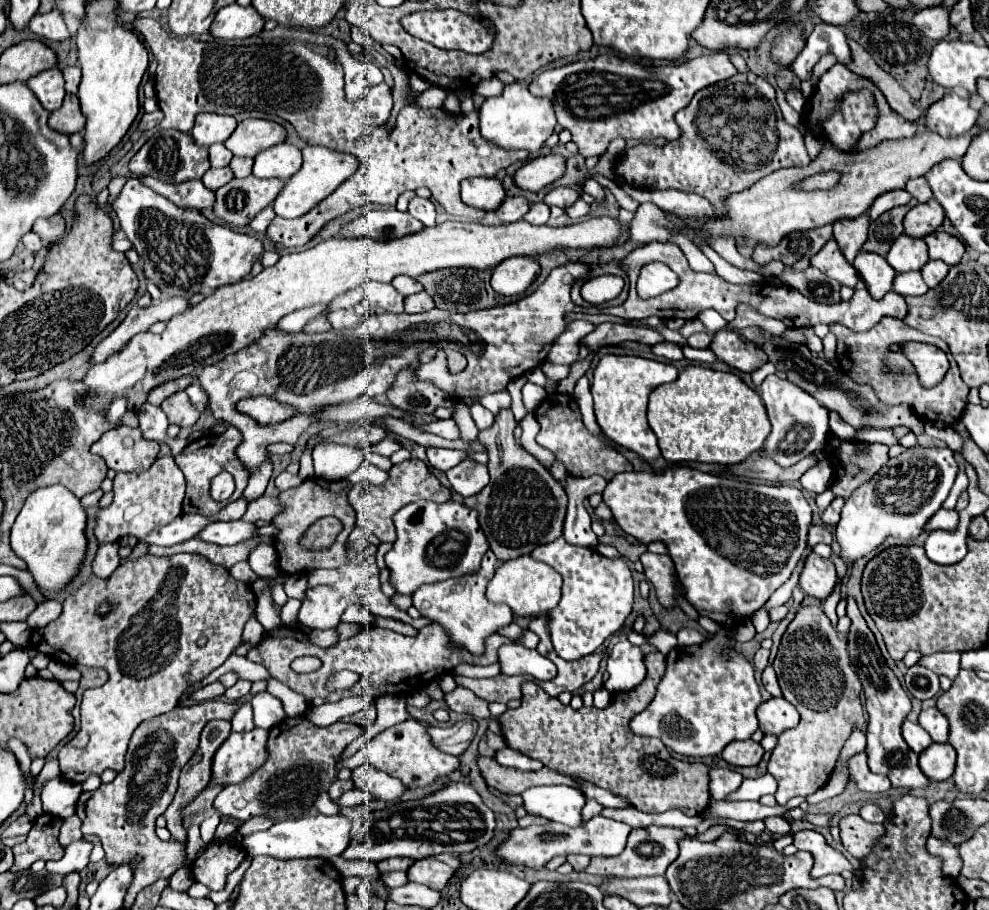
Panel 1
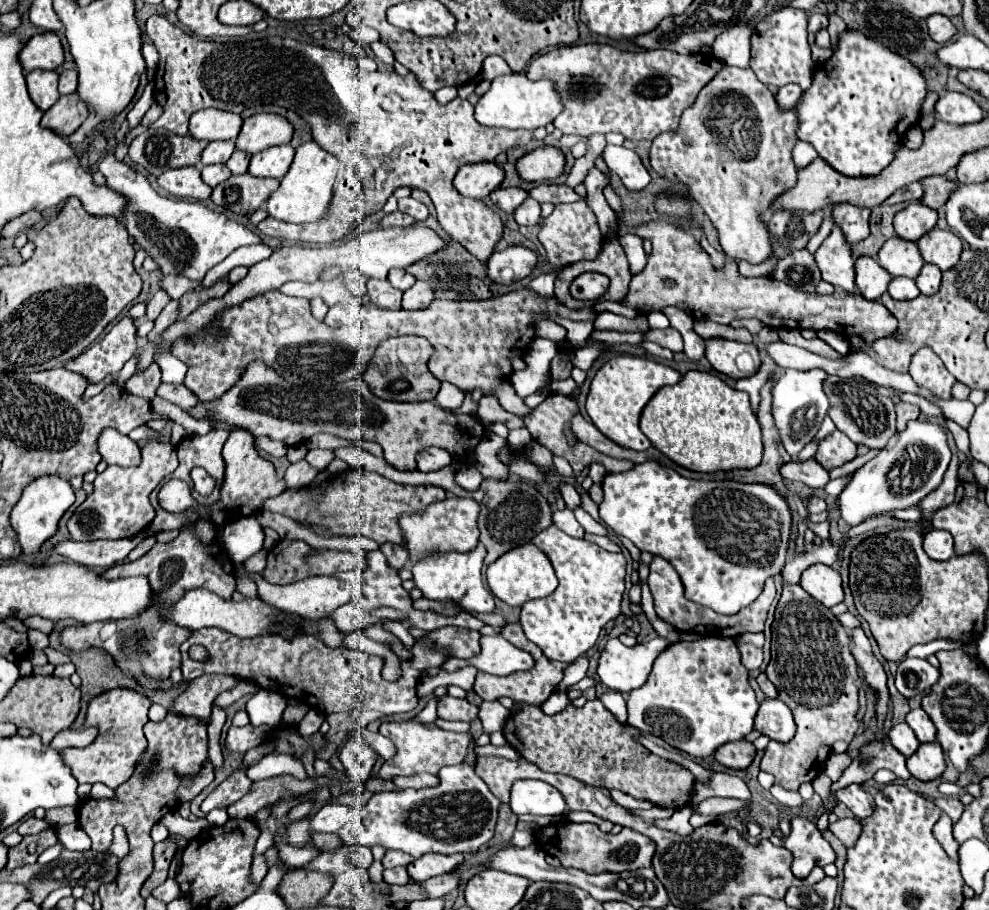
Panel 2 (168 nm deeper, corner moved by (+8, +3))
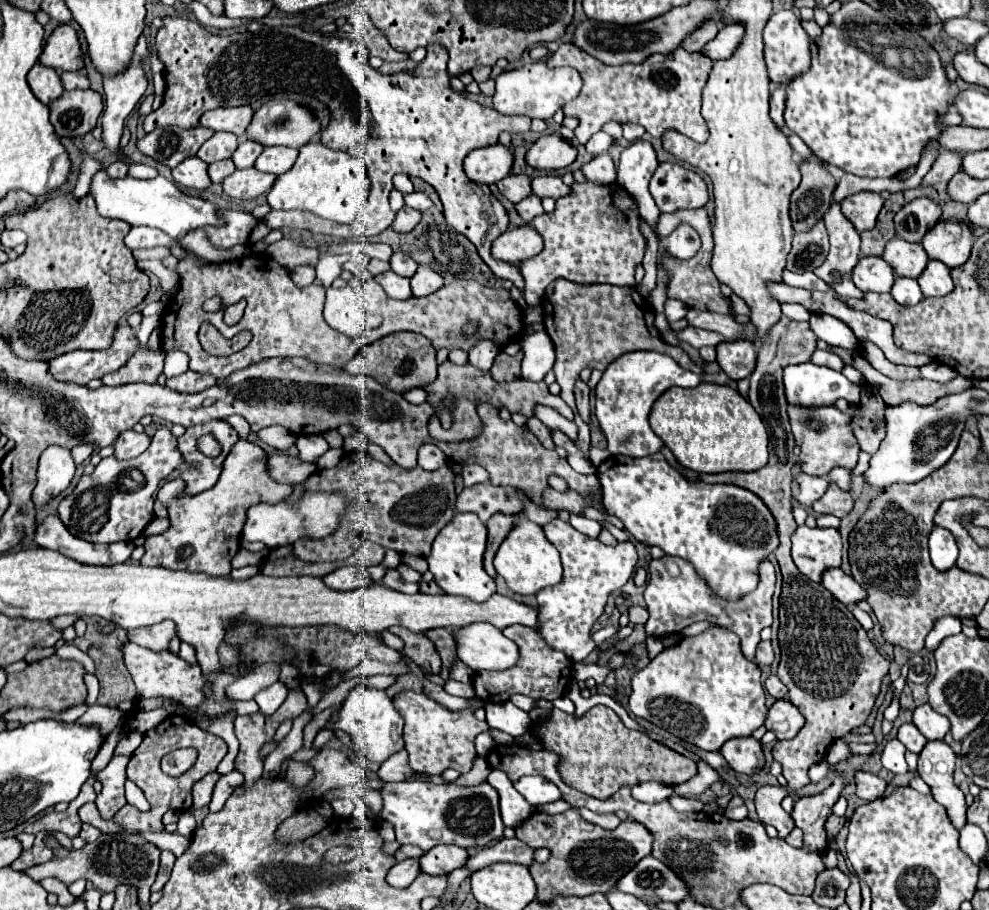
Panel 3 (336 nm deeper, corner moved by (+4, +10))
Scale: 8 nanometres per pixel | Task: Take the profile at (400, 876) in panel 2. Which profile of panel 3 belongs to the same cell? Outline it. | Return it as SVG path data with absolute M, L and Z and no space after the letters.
M408 858L404 862L398 862L392 866L392 870L388 872L388 884L394 888L406 888L414 882L414 878L420 874L420 866L416 858Z

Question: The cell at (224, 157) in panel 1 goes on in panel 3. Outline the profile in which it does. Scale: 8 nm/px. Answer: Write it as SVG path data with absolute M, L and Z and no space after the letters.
M216 132L208 142L202 144L202 148L198 150L198 158L212 164L216 160L226 160L230 158L238 148L238 138L234 134L228 132Z

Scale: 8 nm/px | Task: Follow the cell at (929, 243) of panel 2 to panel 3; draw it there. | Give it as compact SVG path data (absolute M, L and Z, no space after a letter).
M940 220L922 240L922 246L932 260L940 260L950 268L964 264L972 248L972 232L968 226L960 226L960 236L950 232L952 222Z

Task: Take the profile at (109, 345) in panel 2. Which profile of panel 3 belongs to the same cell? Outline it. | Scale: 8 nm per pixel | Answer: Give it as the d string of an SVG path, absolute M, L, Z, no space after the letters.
M120 324L114 332L114 342L106 350L76 350L50 360L50 372L64 382L88 384L92 378L102 378L122 368L138 350L138 338L128 324Z

